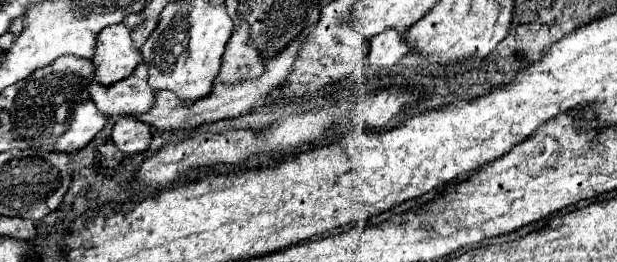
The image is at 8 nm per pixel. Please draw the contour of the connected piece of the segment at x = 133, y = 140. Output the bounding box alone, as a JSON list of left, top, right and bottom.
[112,117,152,155]

